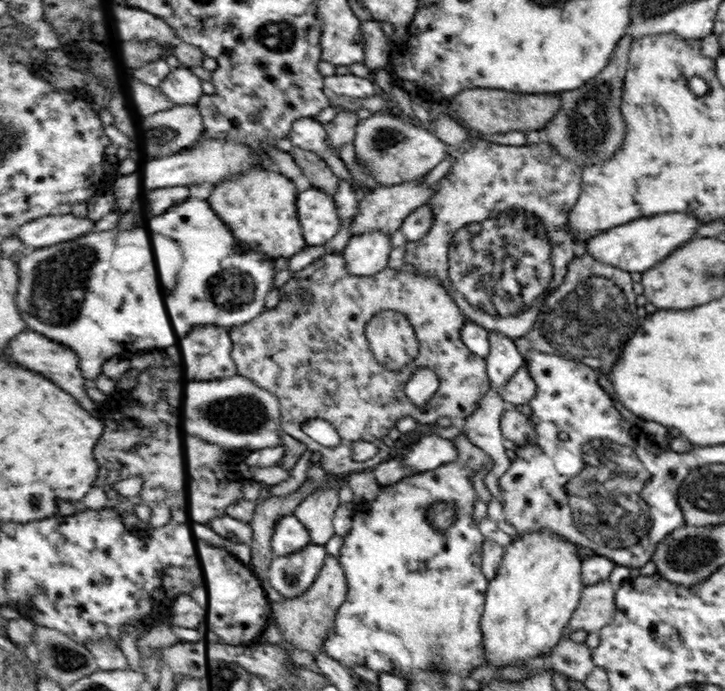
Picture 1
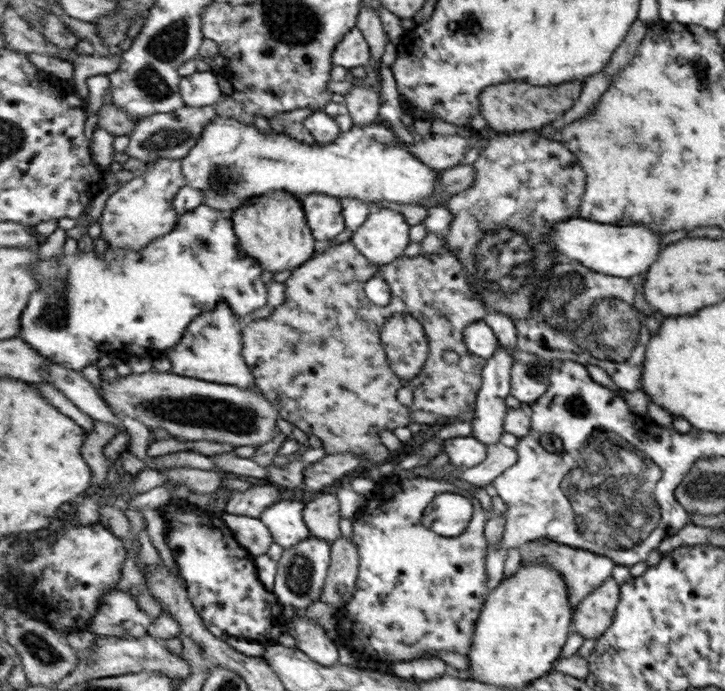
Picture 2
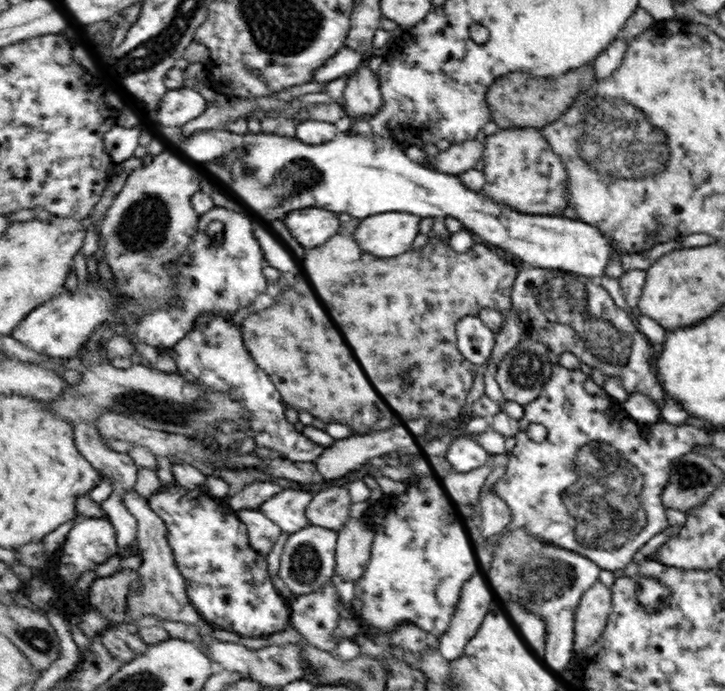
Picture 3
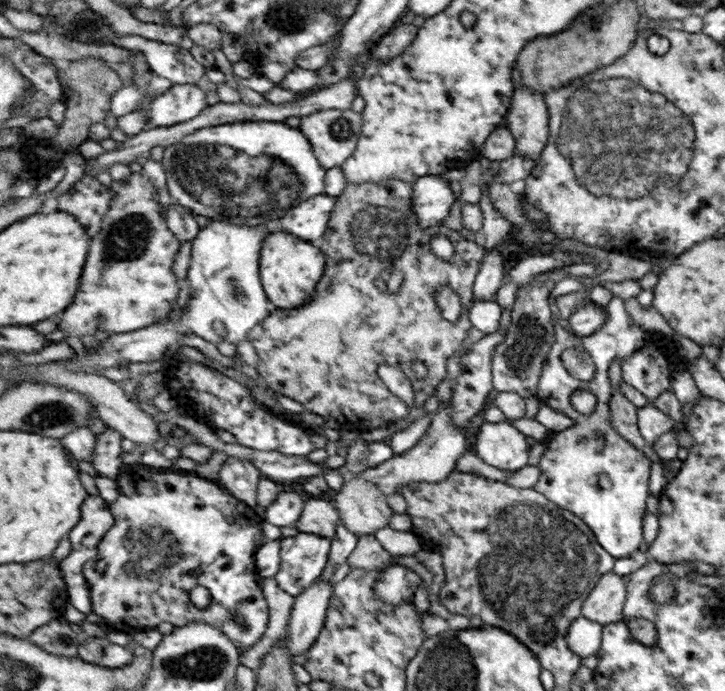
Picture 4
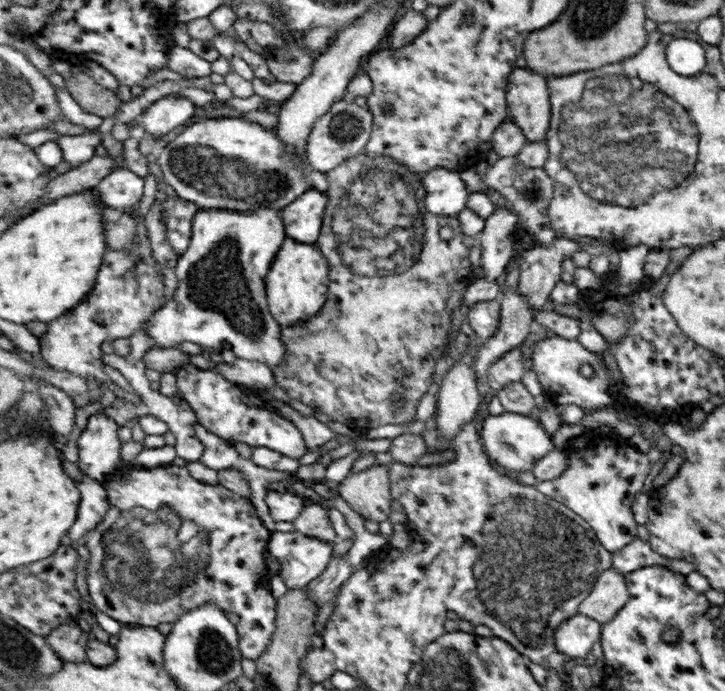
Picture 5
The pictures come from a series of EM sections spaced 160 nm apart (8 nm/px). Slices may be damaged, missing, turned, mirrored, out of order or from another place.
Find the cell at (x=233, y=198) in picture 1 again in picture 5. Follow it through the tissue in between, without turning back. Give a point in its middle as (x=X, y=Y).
(x=298, y=285)

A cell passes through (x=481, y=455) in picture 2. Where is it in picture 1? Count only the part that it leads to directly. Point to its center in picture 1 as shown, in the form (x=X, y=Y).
(x=432, y=452)

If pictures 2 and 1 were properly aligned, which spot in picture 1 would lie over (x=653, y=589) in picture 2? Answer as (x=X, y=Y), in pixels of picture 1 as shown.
(x=650, y=589)

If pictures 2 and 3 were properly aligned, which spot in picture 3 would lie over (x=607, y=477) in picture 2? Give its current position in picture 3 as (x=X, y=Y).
(x=599, y=483)

